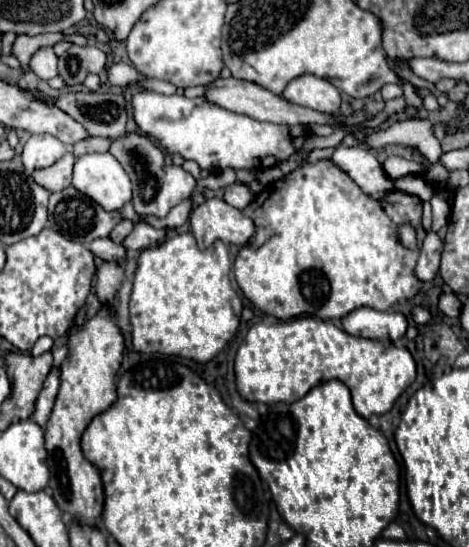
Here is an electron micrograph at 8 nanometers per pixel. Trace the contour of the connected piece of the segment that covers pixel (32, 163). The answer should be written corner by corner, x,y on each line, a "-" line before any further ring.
31,135
29,141
23,147
21,159
27,171
51,167
55,161
59,161
69,151
67,145
63,145
57,137
51,135

